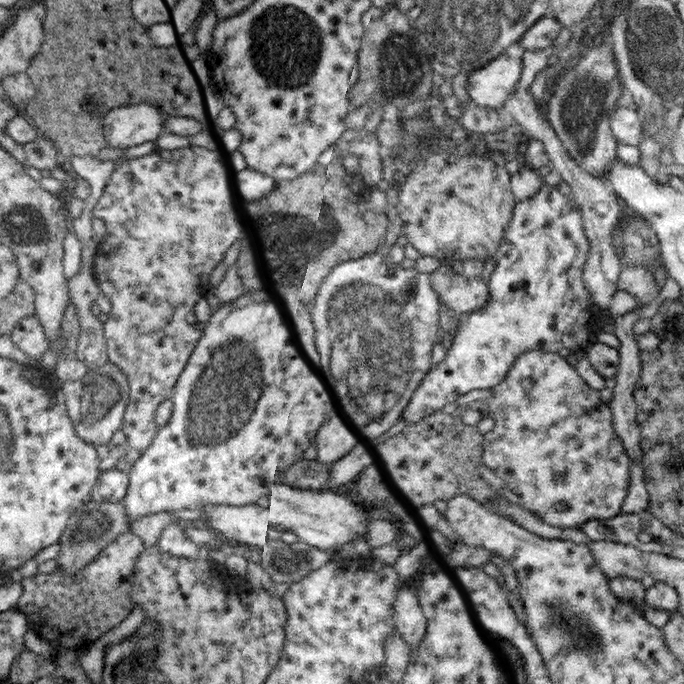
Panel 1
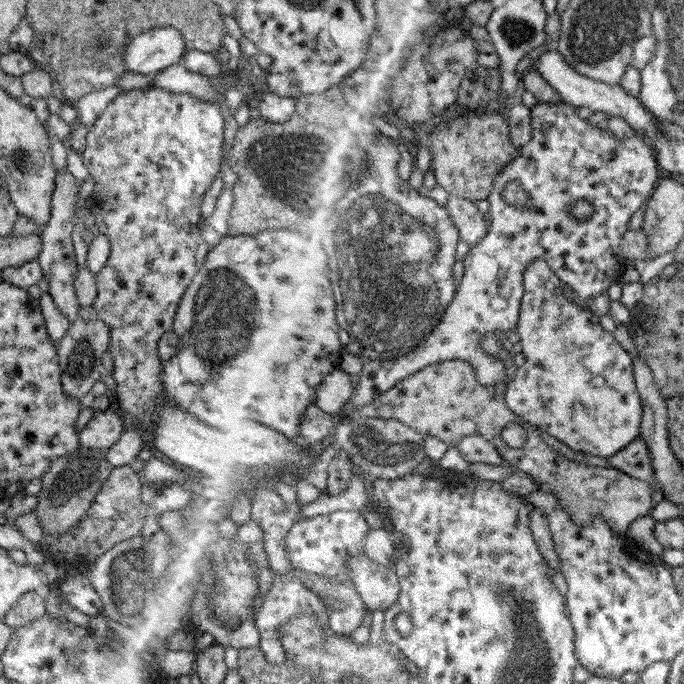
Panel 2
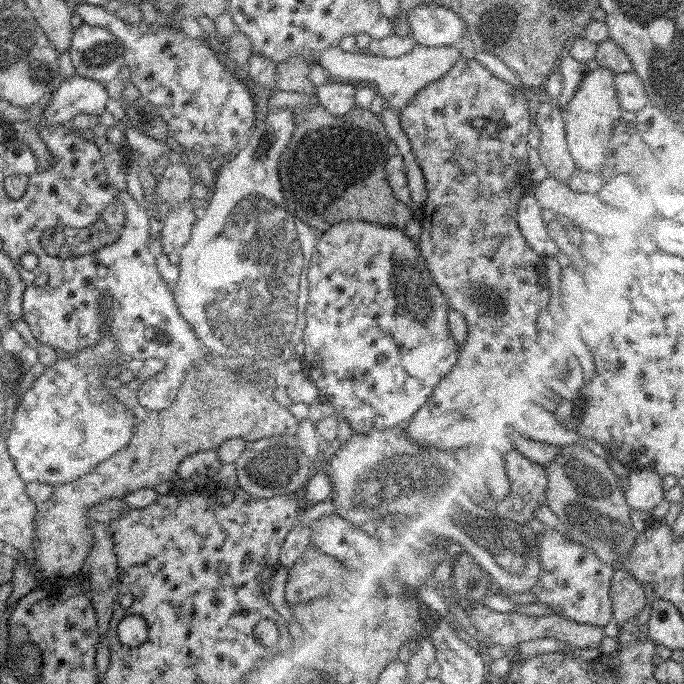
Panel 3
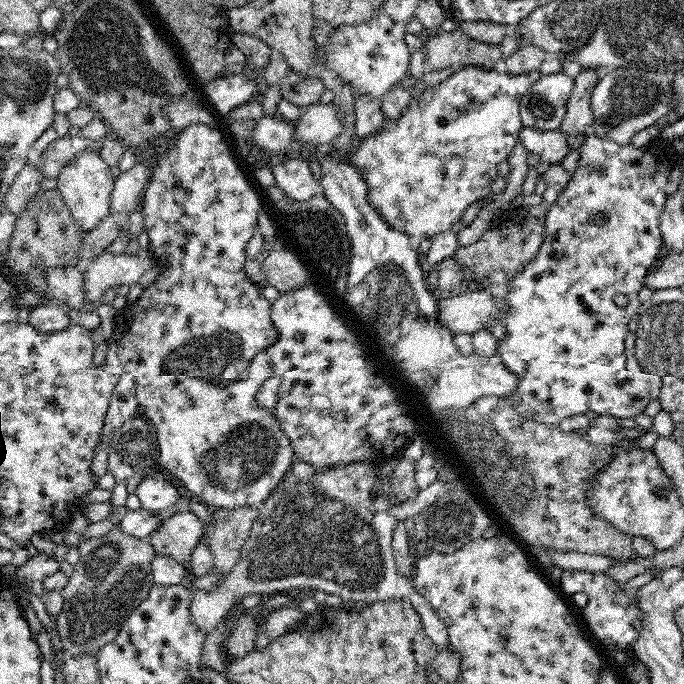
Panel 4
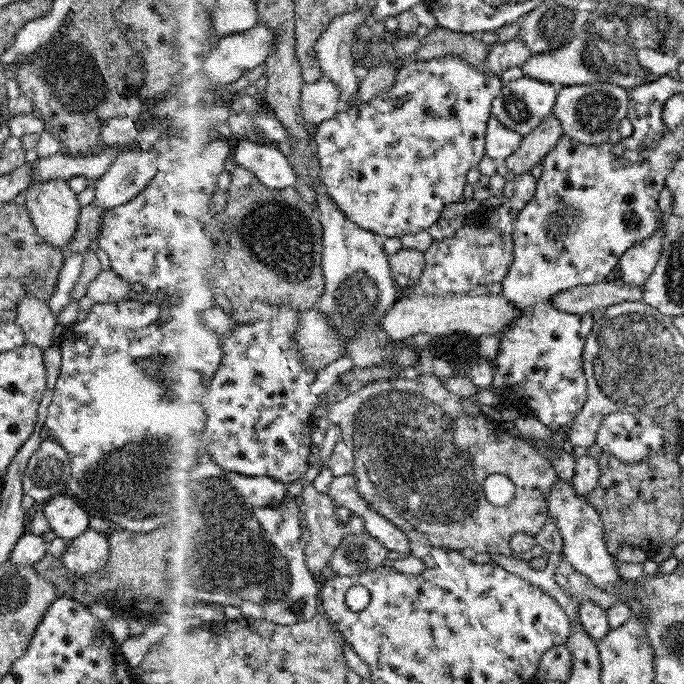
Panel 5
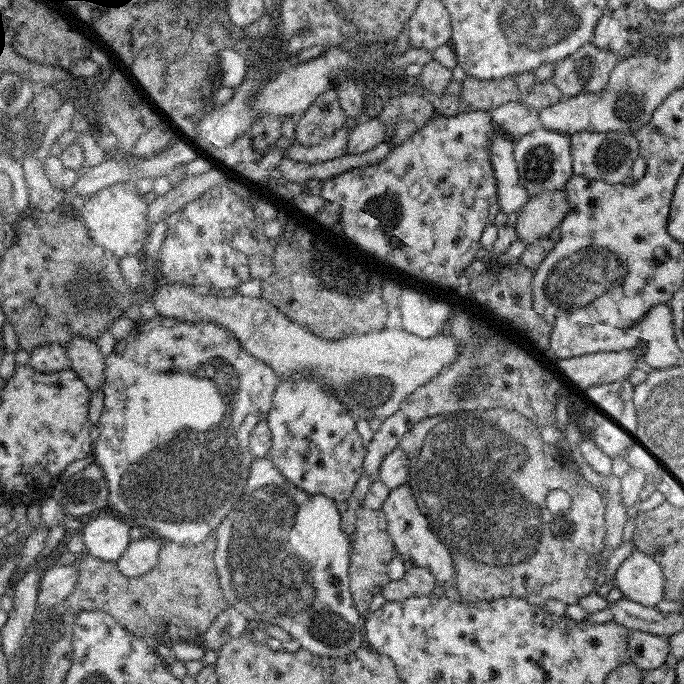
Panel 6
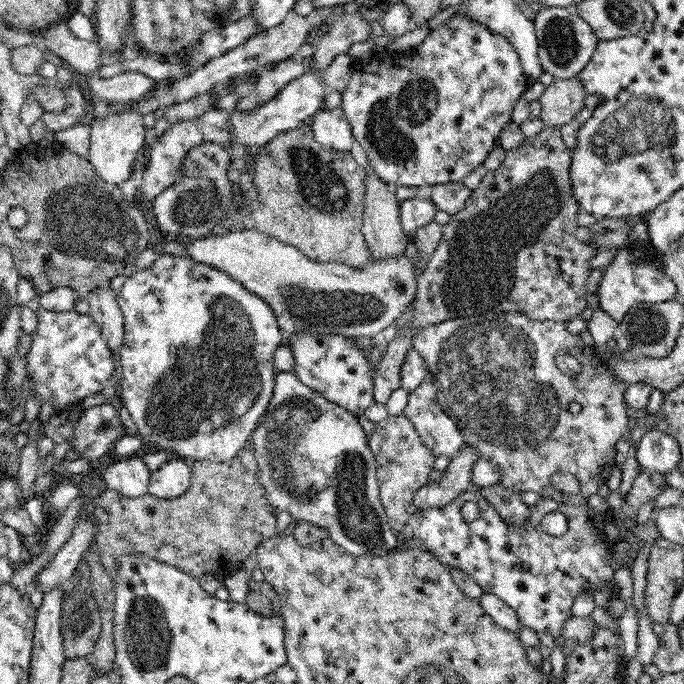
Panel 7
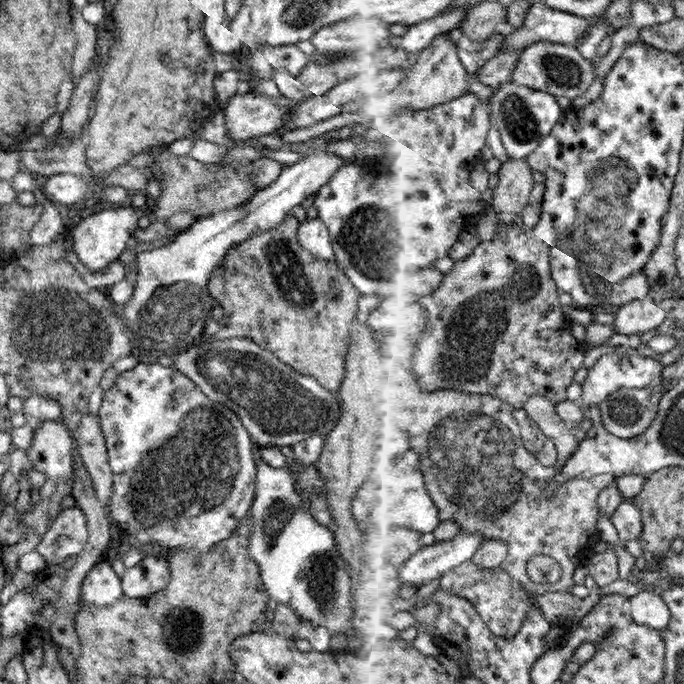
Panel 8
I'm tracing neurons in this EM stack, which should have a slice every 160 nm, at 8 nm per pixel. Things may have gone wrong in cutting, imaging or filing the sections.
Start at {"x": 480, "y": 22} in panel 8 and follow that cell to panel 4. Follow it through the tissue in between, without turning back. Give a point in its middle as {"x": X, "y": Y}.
{"x": 452, "y": 49}

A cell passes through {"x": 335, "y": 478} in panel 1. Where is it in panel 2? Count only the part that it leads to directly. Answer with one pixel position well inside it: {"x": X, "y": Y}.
{"x": 567, "y": 161}

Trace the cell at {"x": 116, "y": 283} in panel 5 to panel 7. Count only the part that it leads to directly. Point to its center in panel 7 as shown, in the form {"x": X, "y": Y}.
{"x": 331, "y": 299}

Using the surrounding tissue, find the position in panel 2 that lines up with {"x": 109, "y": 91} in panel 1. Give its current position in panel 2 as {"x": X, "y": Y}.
{"x": 111, "y": 24}

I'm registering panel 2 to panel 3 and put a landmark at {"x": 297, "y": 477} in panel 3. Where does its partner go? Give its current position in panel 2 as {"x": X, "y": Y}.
{"x": 358, "y": 467}

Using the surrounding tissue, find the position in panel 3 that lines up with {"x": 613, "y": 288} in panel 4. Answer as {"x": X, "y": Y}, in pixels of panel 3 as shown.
{"x": 37, "y": 232}

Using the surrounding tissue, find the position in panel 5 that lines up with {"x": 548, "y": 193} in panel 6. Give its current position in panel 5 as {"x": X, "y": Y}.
{"x": 528, "y": 141}

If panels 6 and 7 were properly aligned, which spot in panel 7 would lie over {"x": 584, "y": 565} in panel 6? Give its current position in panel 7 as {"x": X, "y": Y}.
{"x": 613, "y": 447}

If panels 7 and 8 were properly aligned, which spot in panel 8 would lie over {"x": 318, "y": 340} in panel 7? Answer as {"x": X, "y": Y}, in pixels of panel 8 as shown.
{"x": 297, "y": 442}

